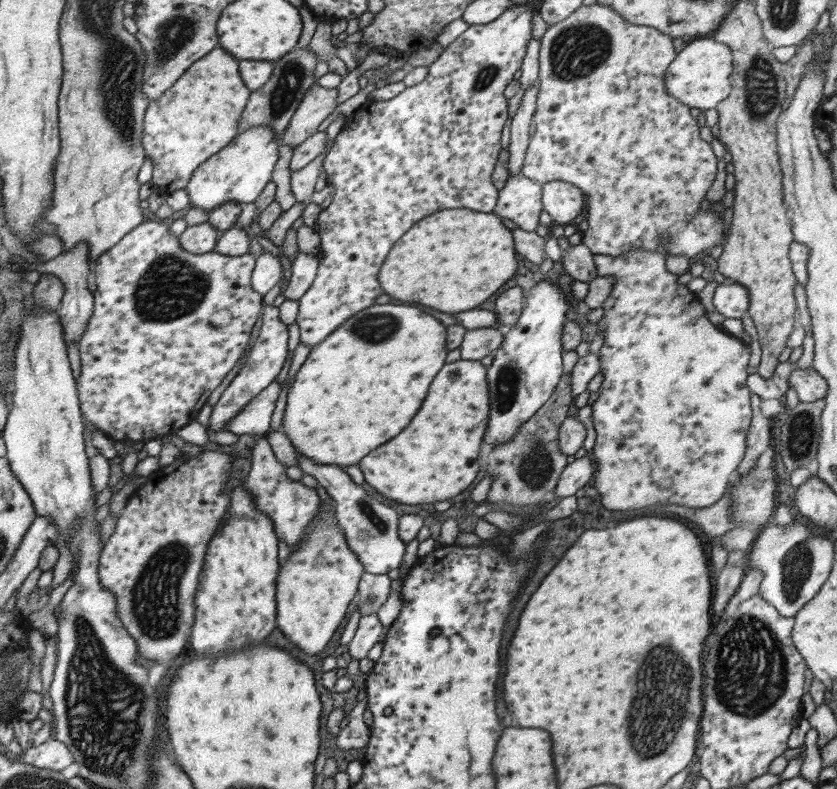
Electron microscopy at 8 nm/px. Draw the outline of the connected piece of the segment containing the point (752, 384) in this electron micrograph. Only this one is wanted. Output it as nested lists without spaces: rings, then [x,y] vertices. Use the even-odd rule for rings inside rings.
[[[784,362],[778,364],[770,378],[765,379],[760,373],[748,375],[747,385],[751,393],[763,400],[785,397],[789,389],[789,376],[794,372],[795,364]]]

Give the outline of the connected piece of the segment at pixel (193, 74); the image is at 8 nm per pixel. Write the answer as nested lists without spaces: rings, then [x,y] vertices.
[[[217,46],[193,62],[163,96],[149,101],[144,117],[142,146],[145,156],[154,164],[151,183],[156,193],[166,198],[175,190],[185,189],[196,168],[238,134],[239,118],[250,94],[250,88],[241,79],[239,60],[234,60],[234,56]]]

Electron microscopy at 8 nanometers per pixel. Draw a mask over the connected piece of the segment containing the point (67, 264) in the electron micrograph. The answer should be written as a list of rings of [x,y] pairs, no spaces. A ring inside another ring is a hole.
[[[79,242],[78,245],[74,245],[69,251],[59,254],[52,260],[47,260],[44,264],[40,263],[40,268],[36,266],[36,270],[55,274],[65,286],[62,303],[55,314],[58,314],[58,320],[60,320],[60,326],[62,326],[62,332],[64,332],[64,342],[68,349],[70,343],[78,343],[82,340],[84,334],[86,334],[90,317],[93,314],[94,298],[92,292],[88,289],[88,274],[90,274],[88,243]]]

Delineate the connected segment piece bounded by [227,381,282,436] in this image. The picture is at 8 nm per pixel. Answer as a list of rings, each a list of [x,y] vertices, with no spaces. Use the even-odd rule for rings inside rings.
[[[273,381],[273,384],[269,384],[258,396],[252,398],[242,411],[227,422],[227,431],[238,436],[244,434],[265,436],[269,432],[272,412],[276,410],[280,392],[282,383]]]

